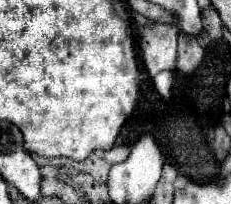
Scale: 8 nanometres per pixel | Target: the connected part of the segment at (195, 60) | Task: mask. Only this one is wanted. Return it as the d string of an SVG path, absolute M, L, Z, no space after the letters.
M179 35L179 53L177 53L177 69L181 73L193 73L201 67L205 57L205 49L191 35Z

